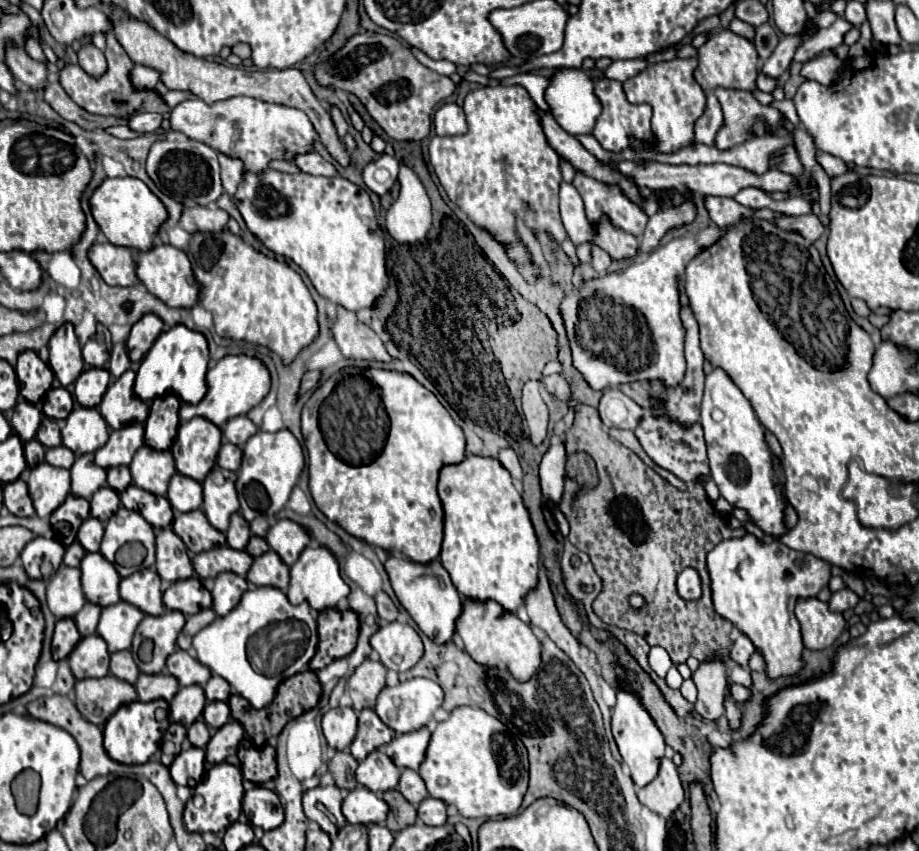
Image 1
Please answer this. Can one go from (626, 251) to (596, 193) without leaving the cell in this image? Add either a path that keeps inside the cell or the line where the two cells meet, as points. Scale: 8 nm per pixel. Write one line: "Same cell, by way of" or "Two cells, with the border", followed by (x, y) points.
Two cells, with the border (595, 226), (604, 215), (607, 215), (617, 228), (626, 230), (639, 240)

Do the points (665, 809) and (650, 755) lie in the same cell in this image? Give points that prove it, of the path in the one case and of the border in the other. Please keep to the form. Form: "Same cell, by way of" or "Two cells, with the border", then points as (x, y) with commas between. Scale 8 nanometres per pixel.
Two cells, with the border (637, 789), (644, 788), (645, 786), (647, 786), (647, 784), (650, 784), (657, 777), (657, 774), (659, 773), (661, 760), (668, 755)

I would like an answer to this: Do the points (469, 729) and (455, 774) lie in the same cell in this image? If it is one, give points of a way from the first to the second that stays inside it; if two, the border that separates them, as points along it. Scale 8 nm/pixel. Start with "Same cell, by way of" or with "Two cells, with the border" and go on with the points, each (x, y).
Same cell, by way of (464, 752)

